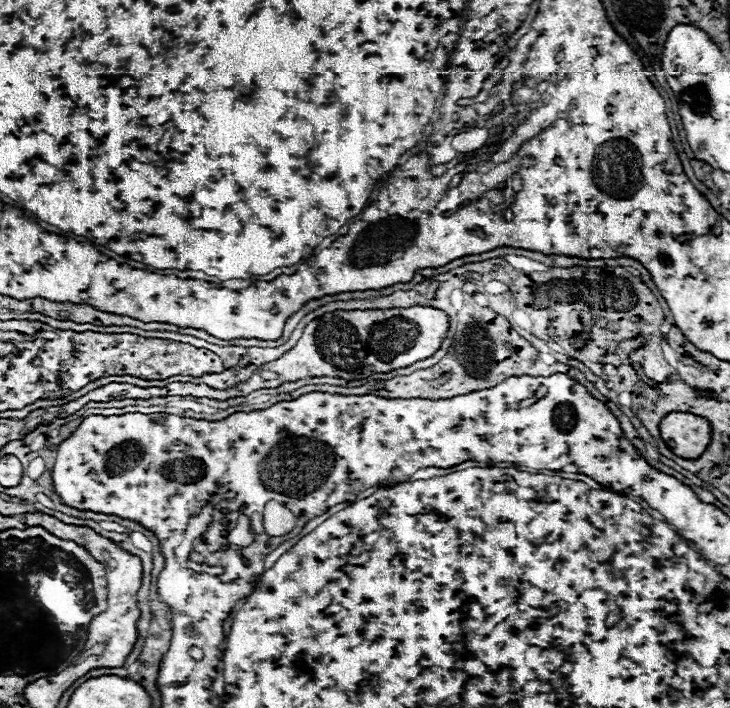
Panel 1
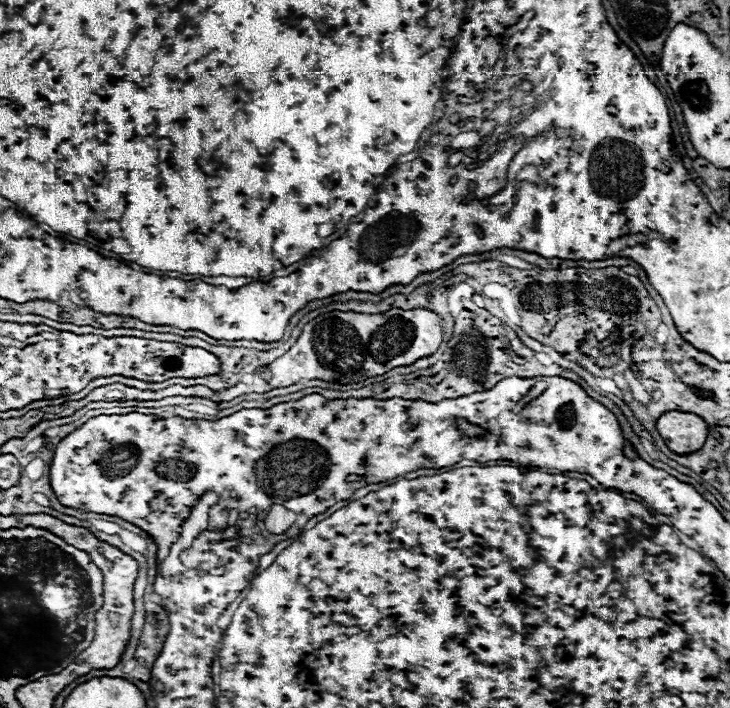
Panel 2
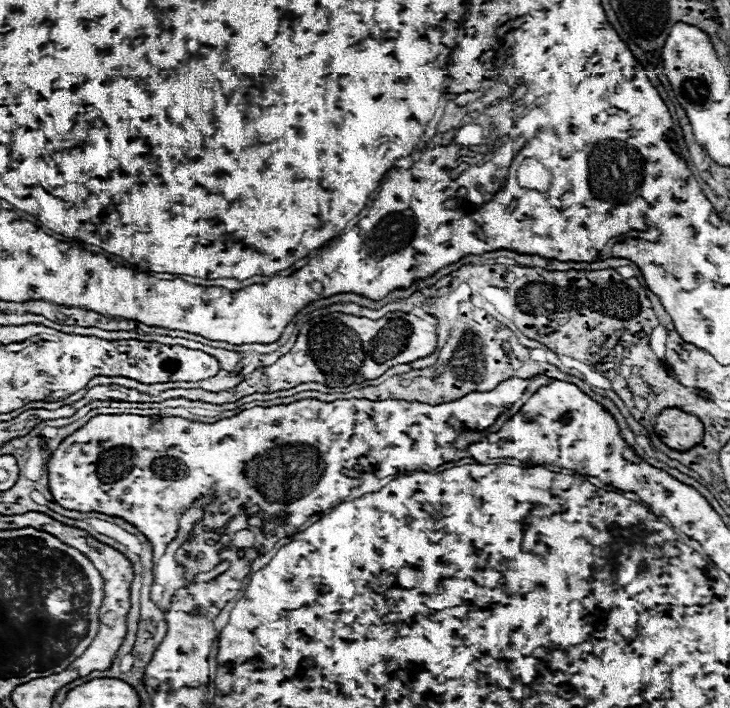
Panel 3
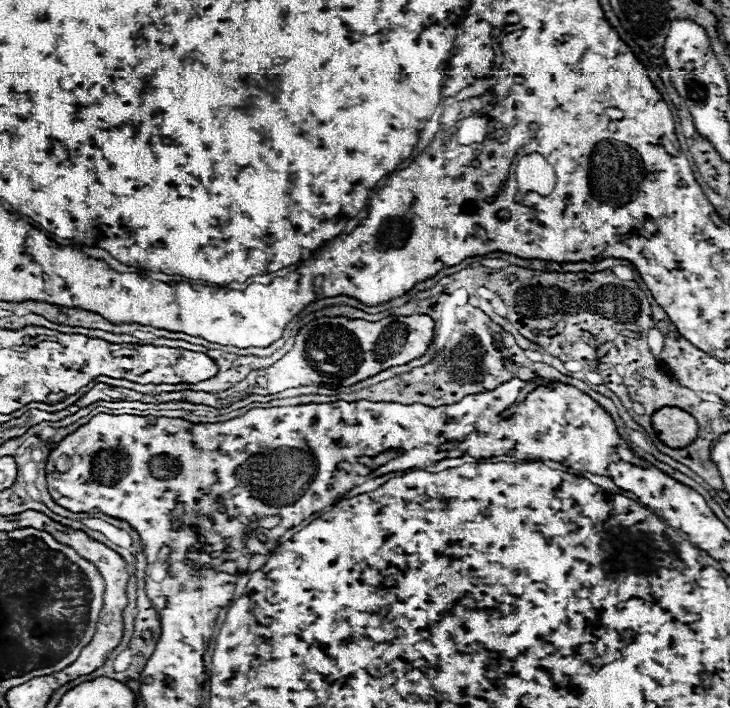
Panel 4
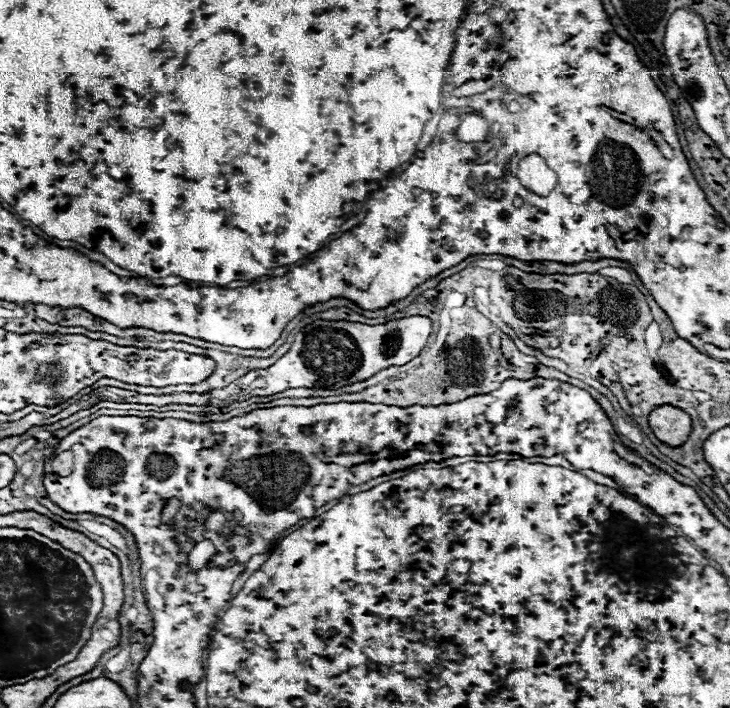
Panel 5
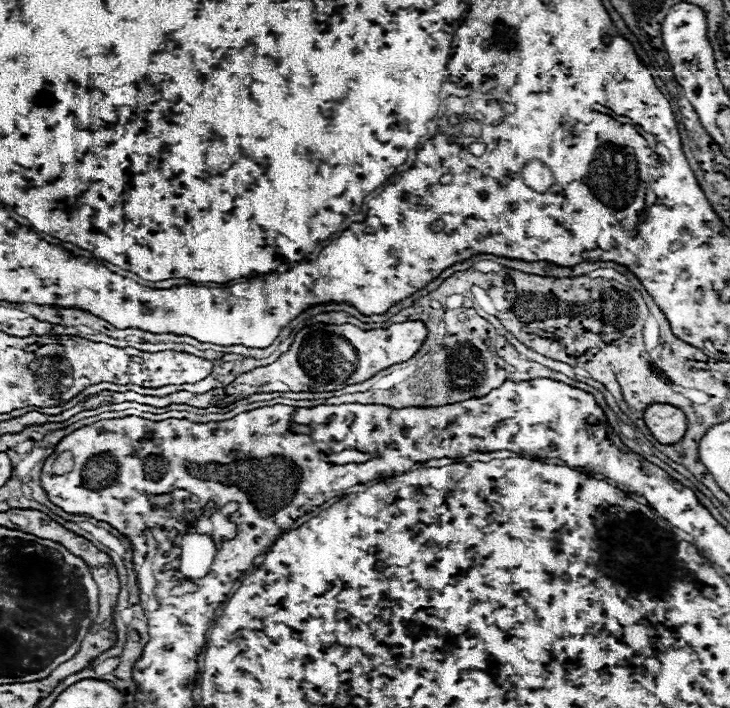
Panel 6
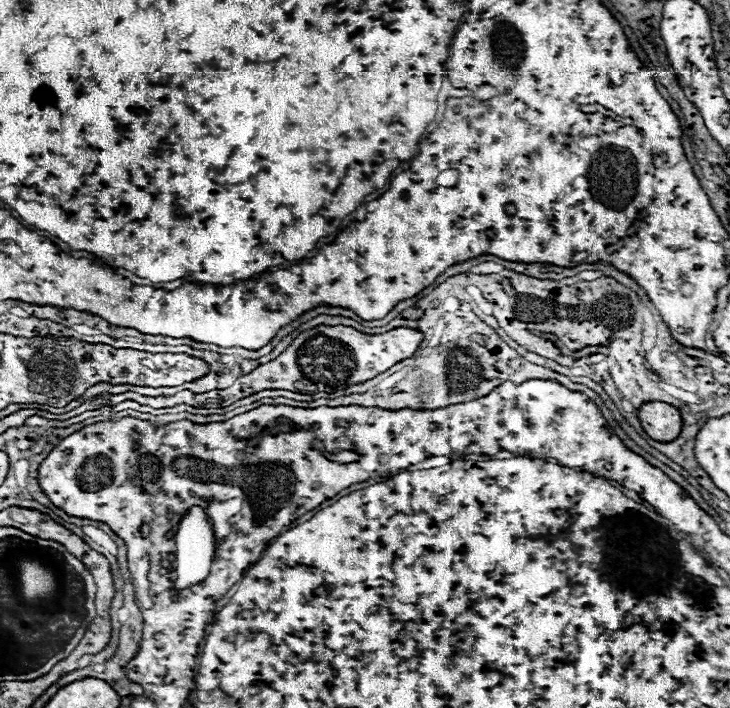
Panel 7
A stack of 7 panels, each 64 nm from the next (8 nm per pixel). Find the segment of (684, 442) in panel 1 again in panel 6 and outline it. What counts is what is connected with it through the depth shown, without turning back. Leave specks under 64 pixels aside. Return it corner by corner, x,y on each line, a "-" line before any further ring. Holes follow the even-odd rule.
652,404
644,412
644,422
660,444
676,444
686,434
686,416
670,404

